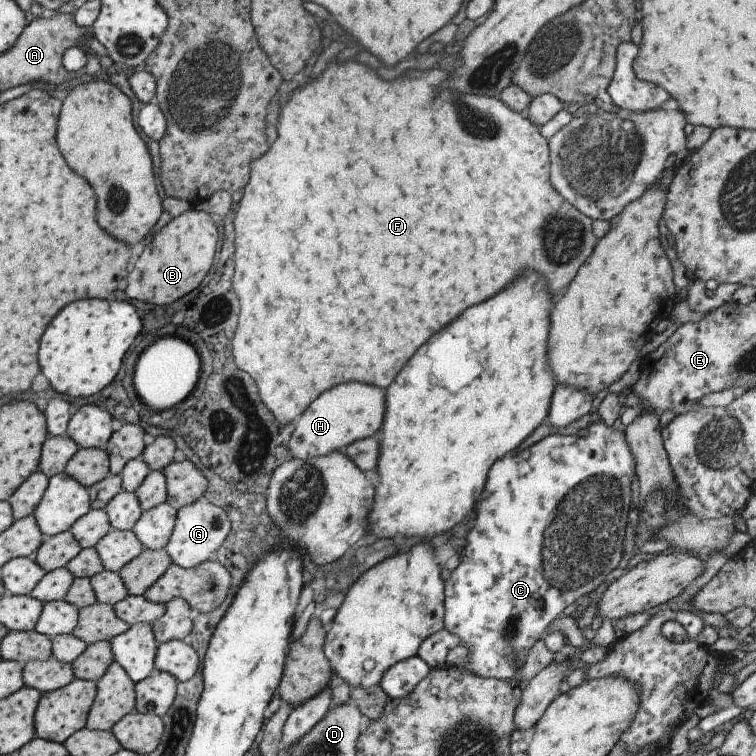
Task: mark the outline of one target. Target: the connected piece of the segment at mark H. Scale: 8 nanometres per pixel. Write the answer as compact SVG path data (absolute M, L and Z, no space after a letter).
M345 382L327 392L323 392L315 402L295 417L292 424L292 435L288 442L288 454L296 459L324 455L331 451L341 451L351 442L373 436L383 418L383 388Z

